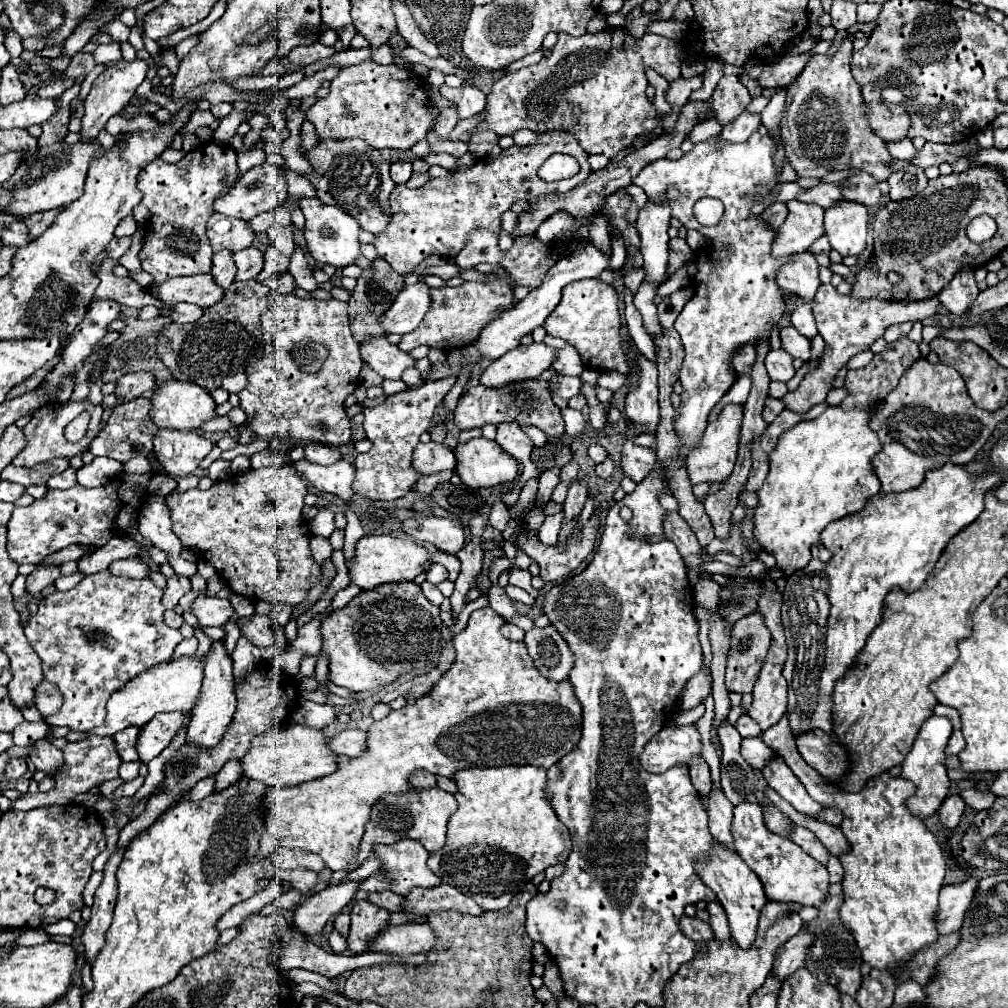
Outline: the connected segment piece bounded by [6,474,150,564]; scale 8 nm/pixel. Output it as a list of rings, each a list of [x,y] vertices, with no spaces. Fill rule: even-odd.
[[[120,474],[114,482],[98,488],[84,488],[76,484],[68,490],[48,490],[46,496],[34,500],[34,504],[26,508],[16,506],[8,522],[6,550],[10,560],[18,564],[40,564],[48,555],[72,544],[85,545],[91,549],[104,546],[114,534],[124,534],[124,528],[130,522],[136,522],[134,510],[144,504],[148,482],[150,476]],[[136,484],[142,486],[142,494],[132,490]]]

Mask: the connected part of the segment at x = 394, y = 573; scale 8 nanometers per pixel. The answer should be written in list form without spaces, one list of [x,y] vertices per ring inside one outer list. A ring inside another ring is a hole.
[[[372,534],[372,536],[362,536],[356,542],[354,548],[354,558],[346,562],[348,572],[350,572],[350,582],[362,590],[376,588],[386,582],[400,582],[400,580],[414,580],[420,572],[424,572],[430,564],[430,556],[424,546],[420,546],[414,540],[408,538],[396,538],[396,536],[386,536],[386,534]]]

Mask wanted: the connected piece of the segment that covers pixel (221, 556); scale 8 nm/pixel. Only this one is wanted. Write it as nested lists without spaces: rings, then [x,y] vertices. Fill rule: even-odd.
[[[282,464],[230,476],[214,482],[214,486],[206,492],[192,488],[186,492],[168,494],[166,506],[170,510],[172,532],[178,536],[182,546],[196,550],[206,562],[210,562],[234,594],[240,594],[252,602],[266,600],[294,608],[306,600],[308,592],[320,582],[322,576],[320,566],[314,562],[308,546],[310,528],[302,518],[304,496],[306,480],[300,478],[290,466]]]

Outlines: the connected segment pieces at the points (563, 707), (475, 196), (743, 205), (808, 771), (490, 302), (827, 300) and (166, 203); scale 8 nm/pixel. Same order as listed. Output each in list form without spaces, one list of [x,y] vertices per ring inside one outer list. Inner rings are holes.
[[[490,606],[482,608],[482,610],[476,610],[472,612],[470,620],[468,620],[468,626],[466,630],[462,630],[460,634],[454,636],[454,648],[456,648],[456,660],[452,664],[452,668],[442,676],[442,680],[424,696],[420,696],[412,706],[404,706],[400,710],[394,710],[390,712],[384,720],[380,722],[374,722],[368,732],[366,732],[366,750],[362,752],[362,756],[358,758],[346,758],[346,756],[338,756],[338,770],[334,774],[328,774],[326,778],[318,778],[318,780],[312,780],[312,782],[304,782],[302,786],[296,786],[296,788],[280,788],[278,792],[272,792],[268,790],[266,792],[266,798],[264,798],[264,806],[266,806],[266,832],[262,834],[260,838],[260,848],[258,848],[258,854],[260,858],[266,858],[266,856],[272,856],[278,848],[282,846],[288,846],[288,848],[300,848],[300,850],[306,850],[306,852],[314,852],[318,854],[324,864],[330,868],[330,870],[354,870],[354,860],[356,860],[356,854],[358,854],[358,844],[362,840],[362,834],[364,834],[364,826],[366,822],[370,820],[370,810],[374,806],[374,802],[378,798],[382,798],[384,794],[388,792],[394,792],[394,794],[402,794],[402,792],[408,792],[410,790],[410,782],[408,782],[408,776],[416,770],[428,770],[432,774],[440,774],[440,776],[446,776],[446,778],[454,778],[454,772],[456,770],[462,770],[462,768],[484,768],[484,766],[508,766],[508,764],[532,764],[532,766],[538,766],[538,768],[550,768],[552,764],[556,764],[562,756],[566,756],[580,740],[580,732],[582,732],[582,706],[580,702],[576,700],[574,696],[574,688],[568,680],[556,684],[556,682],[550,682],[546,678],[542,678],[538,674],[538,670],[534,668],[534,662],[532,658],[528,656],[528,650],[526,650],[526,644],[524,642],[512,642],[508,638],[504,638],[500,634],[500,626],[504,624],[504,620],[494,614],[494,610],[490,610]]]
[[[548,130],[538,136],[540,140],[532,146],[514,144],[496,158],[480,158],[472,168],[428,180],[416,190],[396,186],[390,194],[390,222],[386,230],[374,238],[378,254],[402,276],[412,272],[430,254],[454,258],[464,248],[466,234],[474,228],[500,232],[500,214],[510,210],[516,200],[532,200],[544,194],[564,194],[590,176],[592,170],[588,164],[588,154],[580,148],[572,134],[566,130]],[[548,152],[564,152],[574,156],[580,164],[580,172],[568,180],[542,182],[538,178],[538,168],[548,160]]]
[[[758,132],[740,144],[724,142],[722,146],[720,138],[710,138],[696,144],[694,150],[684,154],[680,160],[654,160],[650,166],[644,166],[638,176],[634,176],[634,184],[640,186],[654,202],[666,196],[666,188],[670,184],[676,184],[680,198],[676,202],[668,202],[672,216],[686,228],[696,228],[708,240],[708,244],[696,254],[698,272],[692,280],[696,296],[682,308],[674,322],[674,330],[680,334],[686,350],[684,366],[680,370],[680,382],[684,386],[682,410],[674,418],[682,454],[690,452],[700,442],[710,410],[734,384],[736,374],[732,372],[732,358],[736,350],[744,344],[756,344],[758,336],[770,334],[774,324],[780,326],[786,310],[786,298],[776,284],[776,272],[790,258],[770,256],[776,232],[758,216],[750,216],[752,202],[746,196],[754,194],[758,186],[772,188],[776,184],[772,152],[772,138]],[[704,196],[718,198],[724,204],[724,216],[712,228],[700,226],[692,214],[694,202]]]
[[[786,714],[762,734],[762,740],[782,754],[784,762],[816,802],[822,806],[838,806],[842,810],[844,820],[840,830],[846,836],[850,850],[840,856],[844,866],[844,904],[840,906],[840,920],[854,936],[864,962],[872,968],[892,970],[898,976],[896,984],[906,982],[910,976],[904,964],[914,958],[914,952],[938,940],[934,914],[946,872],[946,860],[936,836],[906,808],[906,798],[914,794],[916,786],[902,776],[890,776],[884,772],[870,778],[858,794],[834,790],[798,754],[794,738],[790,738]]]
[[[492,274],[492,276],[494,276],[494,282],[464,282],[458,288],[450,288],[450,286],[430,288],[432,304],[430,304],[430,310],[426,312],[426,318],[422,320],[418,330],[402,336],[398,348],[404,352],[410,352],[412,348],[424,344],[424,346],[440,348],[440,350],[448,352],[448,350],[472,344],[478,338],[480,330],[490,320],[494,320],[496,316],[502,314],[502,308],[510,310],[514,306],[510,284],[496,274]]]
[[[822,284],[818,288],[818,294],[814,296],[812,312],[814,312],[814,318],[818,324],[818,332],[826,342],[824,354],[818,360],[818,368],[808,372],[804,376],[804,380],[800,382],[800,386],[782,398],[784,406],[792,412],[804,414],[812,406],[824,402],[826,394],[832,390],[832,382],[834,382],[836,374],[840,372],[842,366],[846,366],[846,362],[852,356],[868,350],[874,344],[874,340],[882,338],[884,330],[892,324],[932,318],[936,312],[936,306],[938,306],[938,298],[928,298],[922,302],[906,302],[906,300],[904,302],[886,302],[886,300],[876,300],[876,298],[874,300],[854,300],[854,298],[838,294],[832,284]]]
[[[202,144],[186,152],[178,164],[166,164],[156,158],[142,170],[138,188],[144,194],[142,204],[152,216],[146,222],[140,262],[142,268],[154,276],[154,284],[176,276],[210,272],[214,252],[206,238],[206,220],[212,214],[216,196],[232,186],[236,178],[236,152],[228,144]]]

